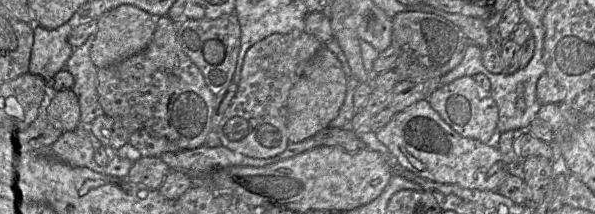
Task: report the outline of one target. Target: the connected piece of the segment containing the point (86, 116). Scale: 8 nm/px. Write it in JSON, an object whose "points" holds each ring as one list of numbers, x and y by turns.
{"points":[[96,33,90,35,83,45,74,49,65,66,74,78,71,90,79,101,80,124,91,125,97,117,104,115,97,92,98,68,90,56,95,37]]}

